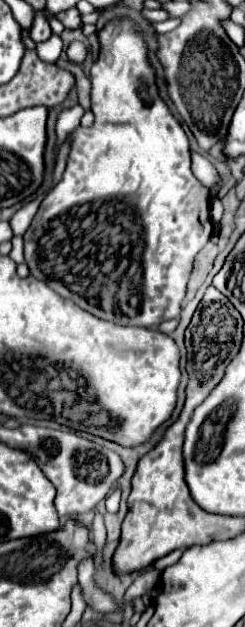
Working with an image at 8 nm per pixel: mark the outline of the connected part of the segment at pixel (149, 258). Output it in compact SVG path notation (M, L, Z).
M117 19L117 21L107 23L105 29L99 31L99 41L101 41L101 53L91 69L91 83L93 83L93 91L91 91L93 107L91 107L91 111L95 115L95 121L89 129L75 129L69 135L71 149L67 155L63 179L45 195L39 211L35 213L35 217L31 221L31 227L25 233L25 263L29 265L29 271L35 279L45 281L59 295L71 299L75 305L79 305L81 309L85 309L87 313L91 313L99 319L107 319L107 321L119 323L119 325L159 327L163 321L179 317L181 301L187 293L187 283L189 283L193 259L205 247L205 243L211 239L211 233L213 233L211 215L209 215L211 201L209 201L207 189L191 173L191 151L189 151L187 135L157 93L155 73L147 63L145 41L135 33L129 19Z

